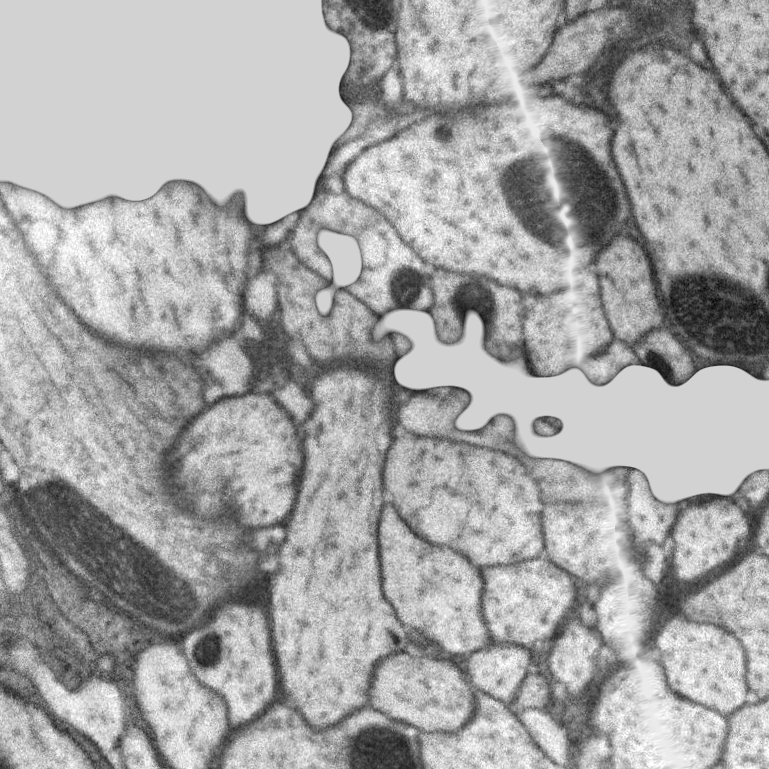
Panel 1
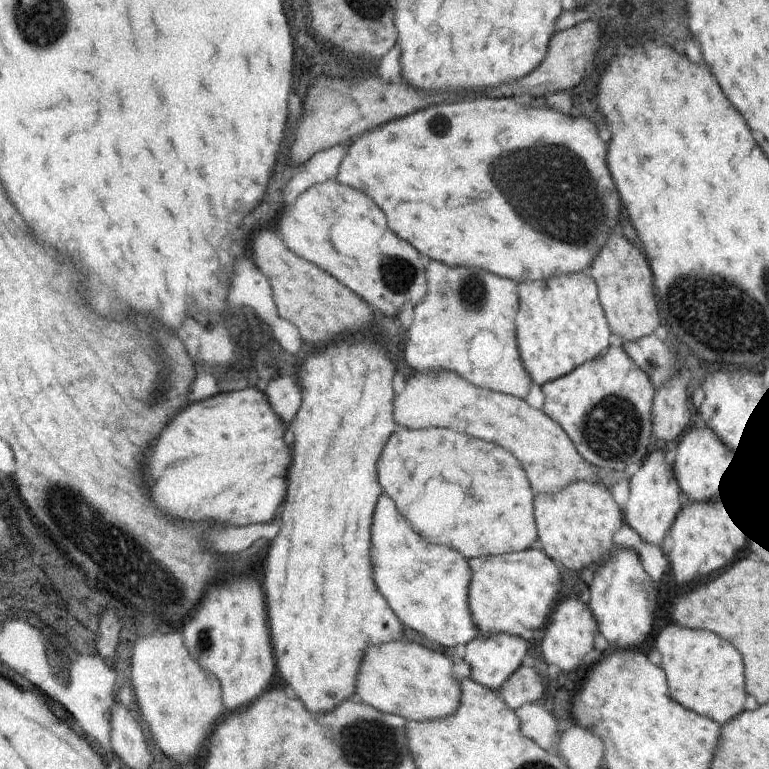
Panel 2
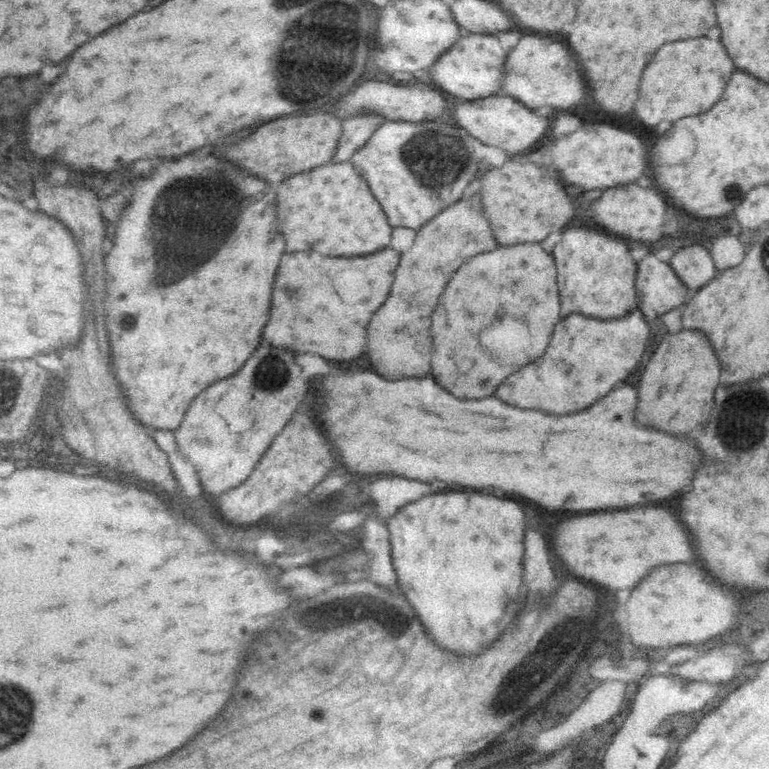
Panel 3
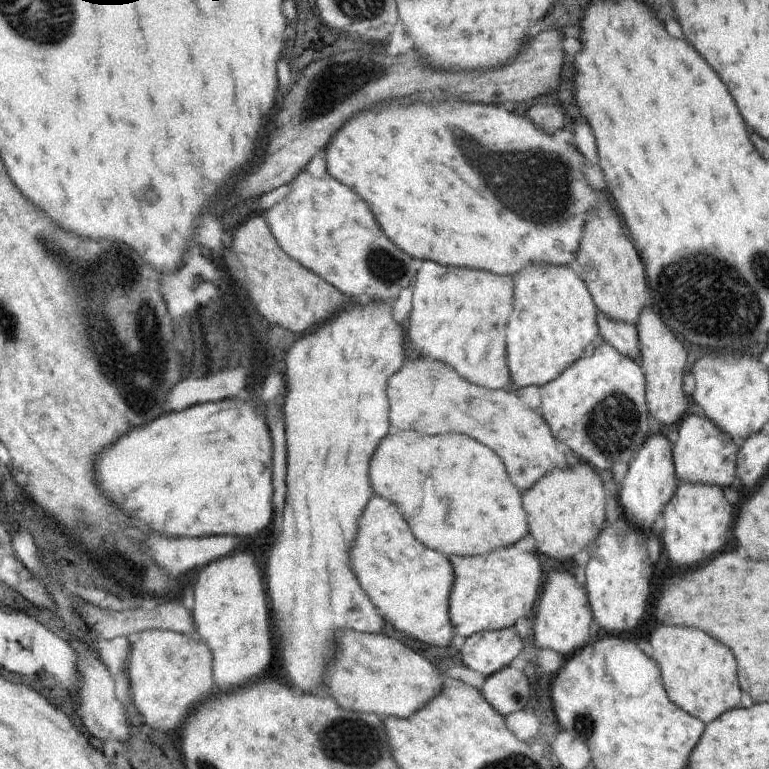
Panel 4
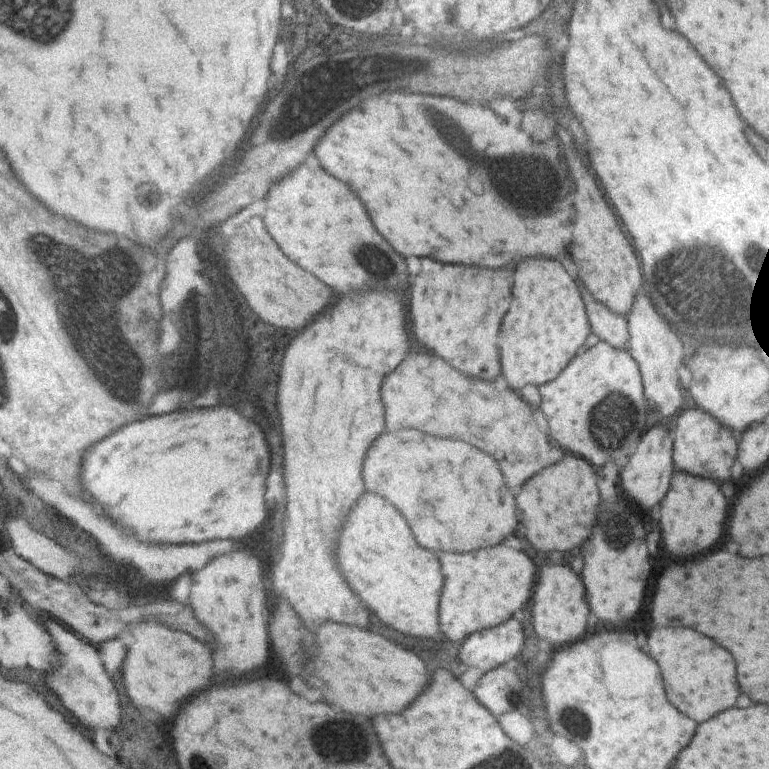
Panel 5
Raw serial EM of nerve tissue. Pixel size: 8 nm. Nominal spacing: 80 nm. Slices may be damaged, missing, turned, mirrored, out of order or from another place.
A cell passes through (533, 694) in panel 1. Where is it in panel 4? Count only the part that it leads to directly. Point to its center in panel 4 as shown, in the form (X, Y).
(508, 692)

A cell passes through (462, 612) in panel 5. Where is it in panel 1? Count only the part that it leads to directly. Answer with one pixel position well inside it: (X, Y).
(526, 602)

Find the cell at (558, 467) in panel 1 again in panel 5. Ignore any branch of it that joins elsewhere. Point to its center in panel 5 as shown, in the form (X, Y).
(426, 393)

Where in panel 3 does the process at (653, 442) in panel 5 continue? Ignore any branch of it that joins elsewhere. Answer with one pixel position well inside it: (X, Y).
(502, 121)

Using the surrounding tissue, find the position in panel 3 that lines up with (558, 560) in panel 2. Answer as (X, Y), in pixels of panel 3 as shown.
(566, 217)

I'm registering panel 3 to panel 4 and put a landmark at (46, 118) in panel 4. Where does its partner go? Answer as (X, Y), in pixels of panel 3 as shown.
(106, 713)

